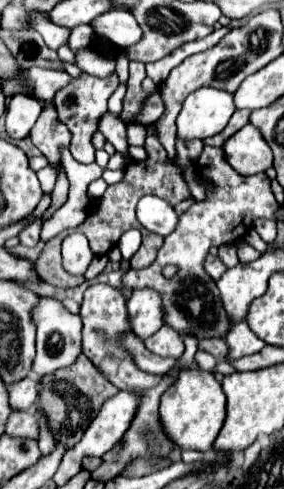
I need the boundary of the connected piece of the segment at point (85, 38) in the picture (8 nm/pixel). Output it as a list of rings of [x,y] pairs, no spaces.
[[[89,24],[79,25],[72,29],[69,36],[69,46],[73,52],[77,52],[79,48],[97,48],[101,50],[99,46],[95,46],[95,36],[93,36],[93,29]]]

